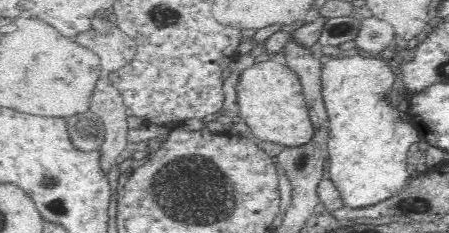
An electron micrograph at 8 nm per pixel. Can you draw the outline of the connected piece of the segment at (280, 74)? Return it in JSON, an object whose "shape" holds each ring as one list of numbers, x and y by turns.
{"shape":[[274,59,264,60,238,72,237,81,235,110,257,140,271,141,286,147,298,146,310,140,312,123,308,118,296,71]]}

